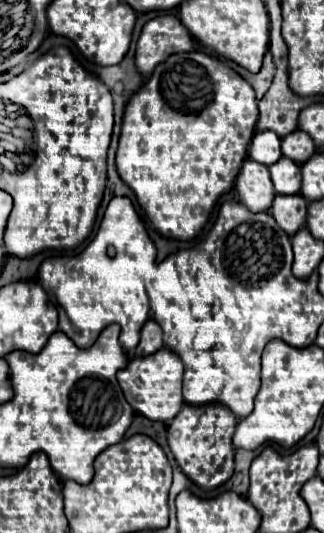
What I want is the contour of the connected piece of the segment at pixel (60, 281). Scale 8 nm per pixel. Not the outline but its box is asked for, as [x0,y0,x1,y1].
[39,197,157,351]

